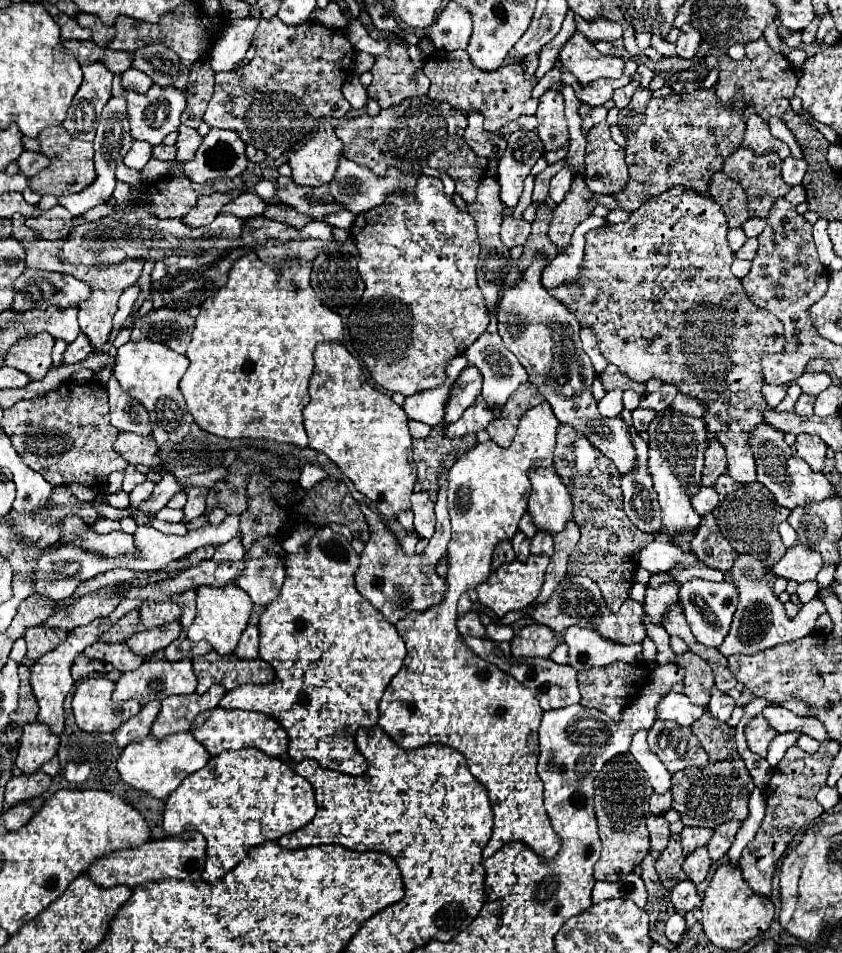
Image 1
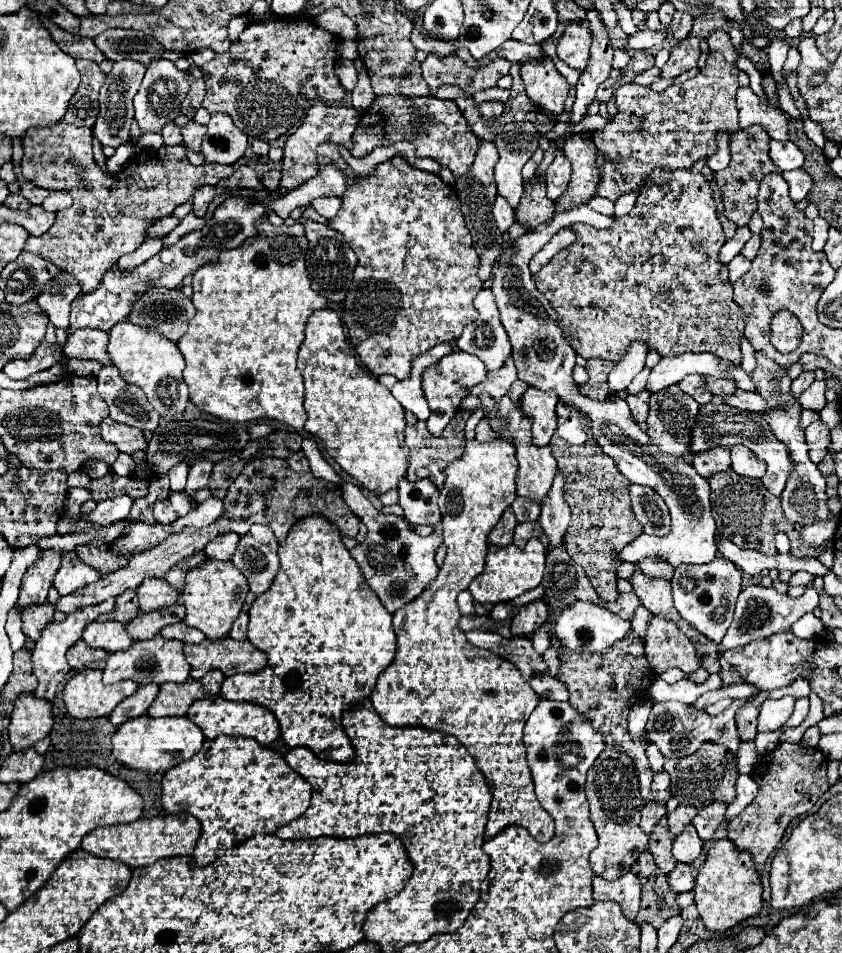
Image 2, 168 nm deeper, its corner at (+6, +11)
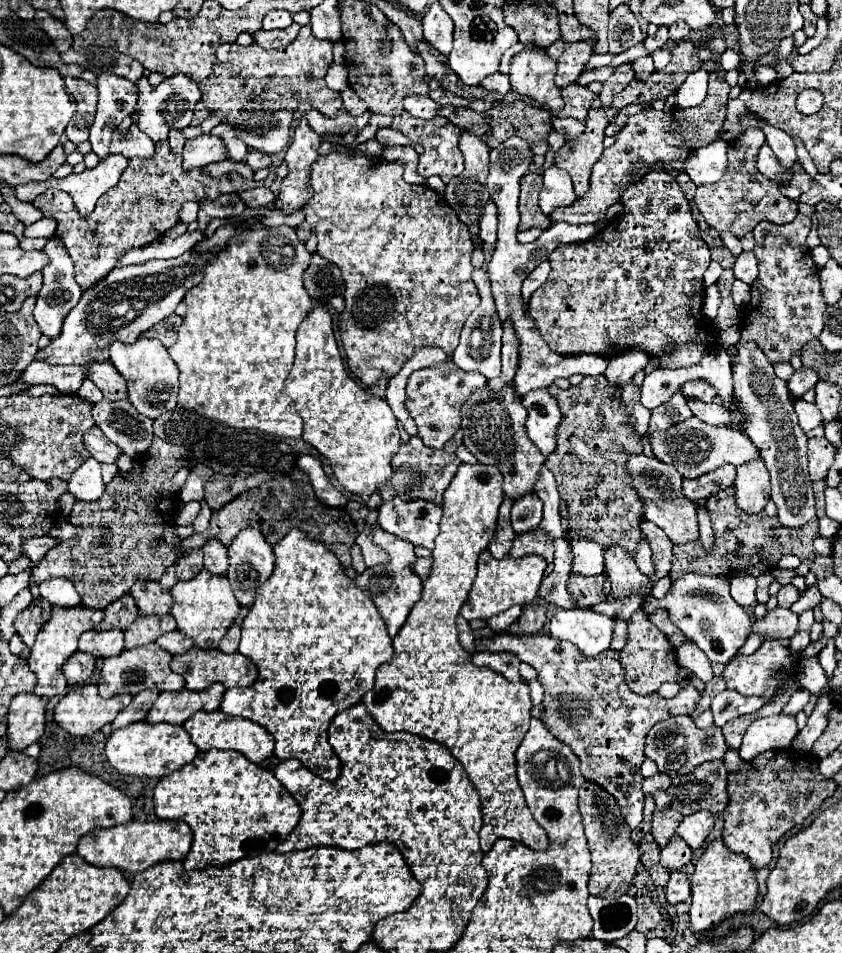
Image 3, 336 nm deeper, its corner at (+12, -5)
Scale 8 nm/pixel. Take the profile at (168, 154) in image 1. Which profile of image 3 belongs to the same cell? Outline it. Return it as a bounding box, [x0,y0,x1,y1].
[169,130,185,154]

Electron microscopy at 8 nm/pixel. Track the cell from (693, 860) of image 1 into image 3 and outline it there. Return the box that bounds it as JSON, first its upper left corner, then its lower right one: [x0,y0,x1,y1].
[661,836,691,870]

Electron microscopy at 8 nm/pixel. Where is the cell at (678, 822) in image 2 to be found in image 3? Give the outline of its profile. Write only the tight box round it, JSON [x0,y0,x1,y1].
[651,808,683,846]

